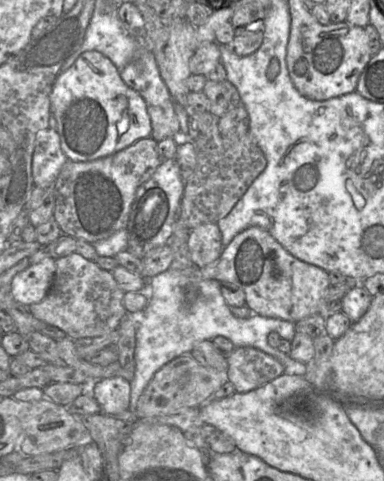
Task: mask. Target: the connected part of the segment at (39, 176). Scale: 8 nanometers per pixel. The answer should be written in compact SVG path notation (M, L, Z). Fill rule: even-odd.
M46 128L37 132L32 159L32 176L35 186L52 189L68 158L60 145L56 129Z

